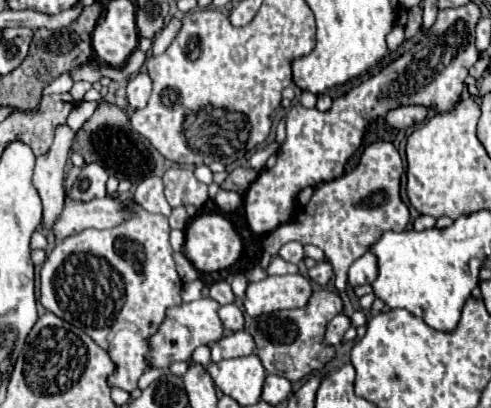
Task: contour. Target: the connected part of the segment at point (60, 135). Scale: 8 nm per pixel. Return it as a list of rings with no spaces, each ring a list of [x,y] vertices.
[[[62,125],[56,129],[54,143],[46,155],[36,157],[36,169],[34,169],[34,187],[42,199],[44,205],[44,217],[42,225],[46,229],[52,229],[54,219],[62,213],[64,207],[64,167],[68,161],[70,145],[74,141],[74,133],[68,129],[68,125]]]

